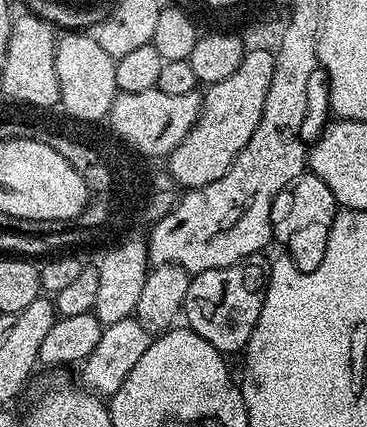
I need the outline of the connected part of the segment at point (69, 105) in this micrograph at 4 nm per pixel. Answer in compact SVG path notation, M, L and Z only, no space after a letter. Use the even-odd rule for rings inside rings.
M64 33L56 40L54 70L58 72L59 106L72 119L81 119L84 123L96 123L103 120L112 102L116 100L117 90L114 81L116 60L90 33Z

